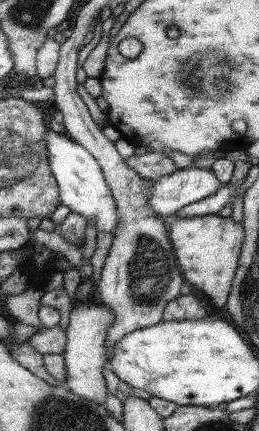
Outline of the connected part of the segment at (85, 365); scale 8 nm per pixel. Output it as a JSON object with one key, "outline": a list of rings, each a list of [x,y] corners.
{"outline":[[[84,304],[70,312],[70,320],[66,326],[66,352],[62,354],[66,382],[64,386],[70,388],[74,394],[104,404],[104,380],[102,380],[102,366],[104,366],[104,348],[106,348],[106,332],[114,318],[110,318],[110,310],[104,306]]]}

